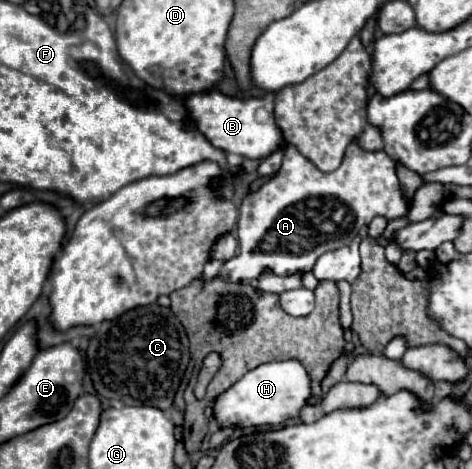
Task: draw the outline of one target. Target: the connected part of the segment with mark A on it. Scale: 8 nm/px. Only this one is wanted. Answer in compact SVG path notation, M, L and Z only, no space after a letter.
M355 141L347 145L343 163L333 173L319 171L307 157L303 157L293 145L285 149L281 171L267 181L259 191L245 197L239 209L239 255L221 265L219 277L227 281L247 281L257 279L265 267L275 275L293 275L293 271L311 271L315 261L325 253L345 243L351 243L363 225L369 225L373 217L383 215L387 219L397 219L407 213L407 205L399 191L399 179L393 159L383 151L369 153L363 151Z

